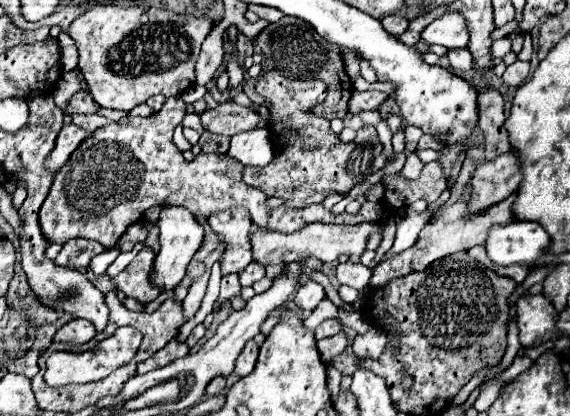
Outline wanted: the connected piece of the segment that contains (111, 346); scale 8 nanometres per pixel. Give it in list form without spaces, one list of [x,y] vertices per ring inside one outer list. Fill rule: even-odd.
[[[122,327],[116,331],[114,337],[98,343],[92,351],[88,353],[66,353],[66,351],[56,351],[48,357],[46,361],[46,373],[44,373],[44,381],[50,387],[62,387],[62,385],[70,385],[70,383],[92,383],[92,381],[100,381],[104,377],[108,377],[114,369],[118,369],[120,365],[126,365],[134,355],[136,349],[140,347],[142,335],[140,331],[132,329],[132,327]]]

